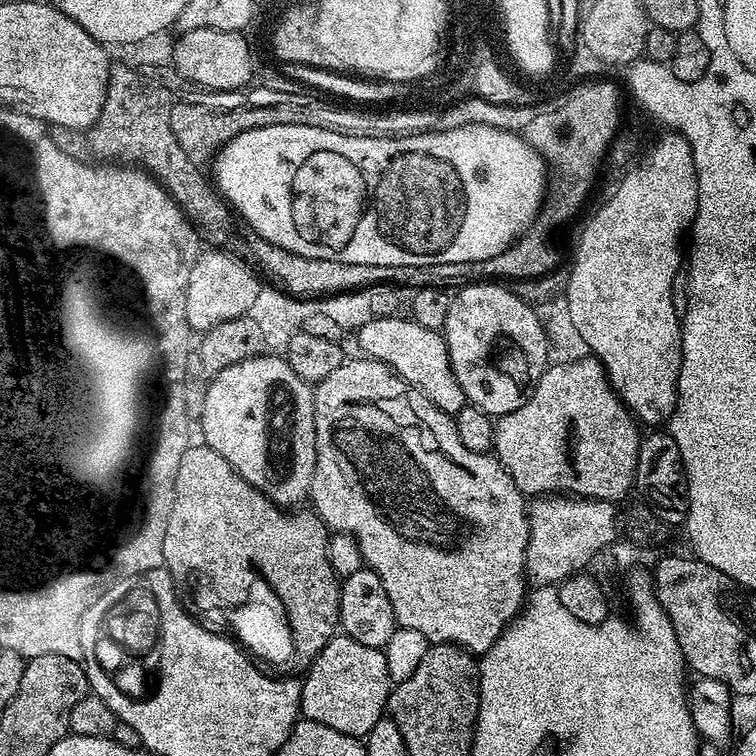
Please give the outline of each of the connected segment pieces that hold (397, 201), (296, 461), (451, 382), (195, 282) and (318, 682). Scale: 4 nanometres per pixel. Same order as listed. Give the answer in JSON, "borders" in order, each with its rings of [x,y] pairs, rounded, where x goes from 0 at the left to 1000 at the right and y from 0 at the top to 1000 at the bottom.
{"borders":[[[[360,165],[347,167],[336,172],[325,172],[320,177],[315,177],[303,190],[295,192],[291,200],[283,208],[283,218],[286,217],[286,241],[283,238],[283,249],[287,255],[299,266],[300,274],[310,278],[313,287],[317,286],[335,303],[337,311],[344,312],[352,320],[357,320],[362,325],[373,325],[373,331],[384,331],[389,336],[399,336],[405,341],[426,341],[437,347],[463,347],[474,352],[574,352],[575,349],[620,349],[622,347],[640,347],[648,341],[653,341],[659,336],[664,336],[676,325],[676,323],[687,317],[698,300],[702,299],[705,291],[714,284],[717,271],[722,265],[722,255],[728,249],[728,224],[712,202],[698,192],[698,187],[692,179],[681,175],[665,175],[664,171],[653,171],[653,168],[639,169],[614,169],[614,175],[593,175],[593,180],[556,180],[552,185],[521,185],[519,180],[505,180],[503,183],[476,181],[460,179],[455,175],[440,173],[437,169],[422,169],[421,167],[405,165]]],[[[345,468],[310,479],[310,484],[299,484],[299,489],[284,493],[276,503],[280,504],[274,504],[267,548],[262,553],[269,586],[294,601],[316,630],[325,632],[331,643],[340,646],[369,672],[386,675],[401,668],[397,665],[409,660],[418,620],[414,509],[394,500],[370,468]]],[[[526,418],[500,419],[484,425],[474,435],[476,460],[483,472],[516,484],[542,511],[548,511],[579,542],[602,552],[614,540],[616,530],[611,521],[611,511],[606,511],[606,500],[601,500],[601,489],[593,472],[593,459],[586,443],[574,437],[563,437],[563,431],[553,431],[548,422],[533,423]]],[[[270,331],[251,357],[251,378],[246,378],[246,426],[255,440],[276,439],[288,426],[304,426],[304,421],[327,418],[347,380],[339,372],[340,361],[327,354],[302,331]]],[[[446,839],[431,849],[421,870],[415,870],[413,880],[401,890],[397,906],[397,946],[405,952],[426,955],[426,960],[437,960],[437,966],[481,976],[495,960],[495,955],[509,951],[515,914],[516,901],[507,861],[479,854],[479,849],[468,849],[468,844]]]]}

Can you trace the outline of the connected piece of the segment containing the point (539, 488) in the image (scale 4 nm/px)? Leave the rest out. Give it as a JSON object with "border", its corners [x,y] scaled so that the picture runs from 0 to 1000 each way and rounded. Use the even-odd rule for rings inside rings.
{"border":[[[779,468],[769,476],[759,479],[749,479],[747,481],[734,481],[729,489],[722,489],[717,495],[717,500],[712,505],[712,511],[698,522],[698,530],[690,537],[685,537],[685,542],[680,542],[675,548],[660,552],[655,557],[652,569],[652,594],[653,602],[660,608],[661,615],[675,627],[675,632],[680,632],[680,638],[685,643],[685,648],[693,652],[694,657],[708,659],[721,653],[755,653],[762,659],[776,659],[779,661],[807,661],[820,664],[820,660],[832,649],[837,649],[841,639],[841,618],[844,616],[844,595],[847,594],[847,583],[849,571],[844,565],[844,557],[831,538],[820,529],[820,524],[810,515],[808,505],[804,504],[804,496],[799,493],[799,485],[787,471]]]}

